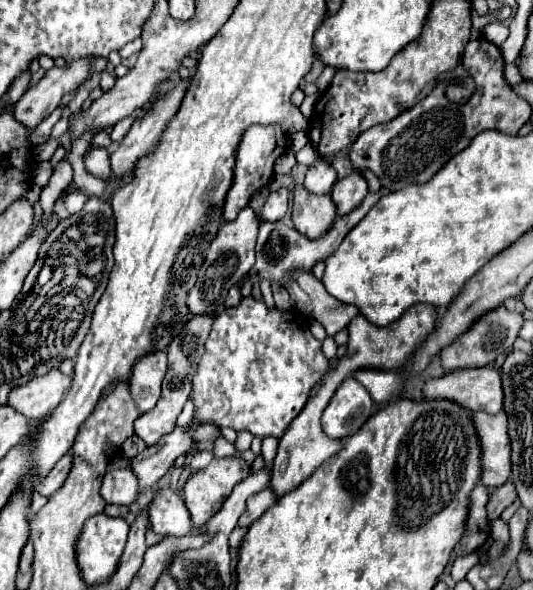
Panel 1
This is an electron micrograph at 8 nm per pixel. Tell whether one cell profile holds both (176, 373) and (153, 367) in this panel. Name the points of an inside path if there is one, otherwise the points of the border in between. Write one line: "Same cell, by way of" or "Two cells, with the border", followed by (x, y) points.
Two cells, with the border (142, 413), (146, 413), (147, 411), (153, 409), (153, 407), (157, 404), (157, 401), (159, 400), (162, 382), (168, 365), (167, 350)

